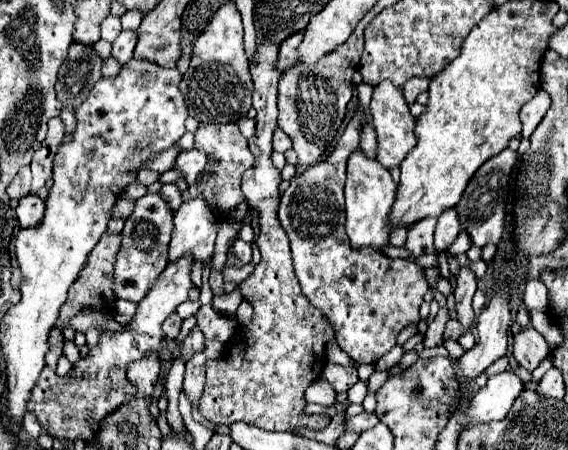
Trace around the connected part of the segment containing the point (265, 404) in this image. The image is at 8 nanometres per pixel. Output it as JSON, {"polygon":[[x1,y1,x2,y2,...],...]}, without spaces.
{"polygon":[[257,40,257,54,251,62,253,76,253,108,257,110,257,132,249,138,249,148,255,156,251,170,243,174,241,190,247,204,259,212,261,234,255,240,261,250,261,262,253,274,239,284,243,298,253,306,253,318,247,326,237,326,231,340,225,344,225,356,221,360,205,362,205,392,201,398,199,414,213,424,247,422,263,430,295,432,299,428,323,430,329,416,305,414,305,388,313,384,325,362,325,342,333,336,331,326,321,310,313,308,311,302,301,294,299,280,293,270,289,238,279,224,279,184,281,172,271,164,269,154,273,152,271,140,277,128,277,82,279,72,275,70,279,46,269,40]]}

